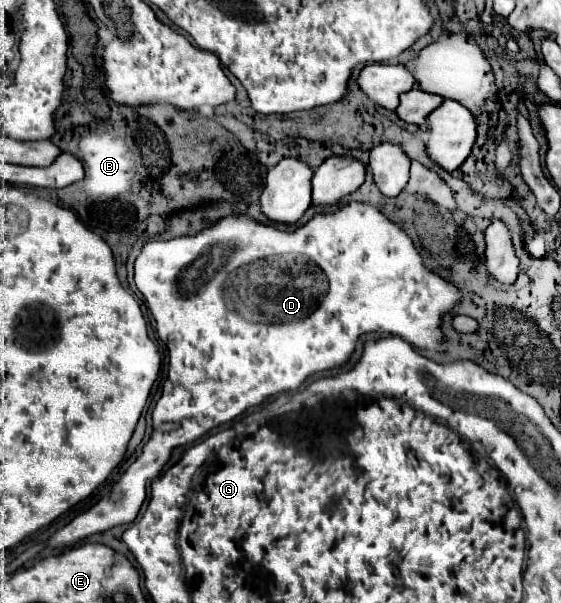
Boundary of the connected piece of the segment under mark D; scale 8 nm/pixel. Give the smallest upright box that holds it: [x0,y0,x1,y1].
[46,203,460,549]

